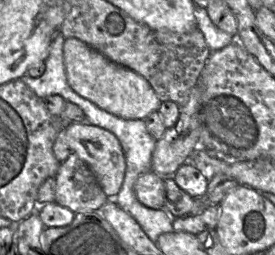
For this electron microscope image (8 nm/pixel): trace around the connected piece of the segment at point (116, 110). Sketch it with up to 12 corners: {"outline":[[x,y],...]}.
{"outline":[[65,40],[69,86],[103,110],[145,119],[162,102],[144,77]]}

